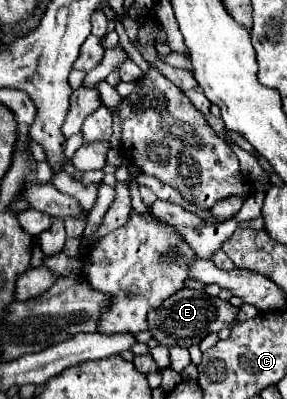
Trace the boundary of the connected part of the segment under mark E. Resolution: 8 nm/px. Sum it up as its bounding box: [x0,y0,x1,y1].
[147,288,239,348]

